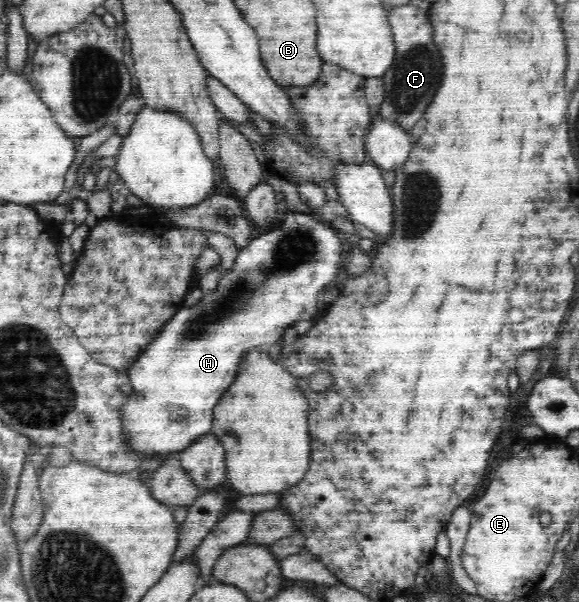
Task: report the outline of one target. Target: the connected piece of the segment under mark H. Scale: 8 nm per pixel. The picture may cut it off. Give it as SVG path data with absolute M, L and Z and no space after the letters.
M290 212L288 215L283 216L283 221L277 228L252 239L239 251L234 266L230 268L228 274L224 274L221 277L215 291L212 294L206 294L196 306L180 307L179 311L166 323L166 326L160 330L160 334L144 347L144 350L136 357L136 360L126 369L133 393L126 396L126 402L124 402L124 406L120 409L120 414L123 422L123 433L127 438L129 448L135 450L136 454L143 454L143 456L146 456L146 454L150 457L166 456L166 454L173 456L186 450L192 442L200 439L200 436L210 433L213 423L213 410L216 408L216 404L219 404L220 398L222 398L226 389L236 378L236 370L238 370L238 364L242 360L242 354L246 350L250 350L252 346L274 344L284 334L284 330L288 326L294 326L294 322L312 320L316 316L318 292L324 290L324 284L330 284L334 280L336 272L342 266L342 254L347 254L347 250L348 244L338 238L337 231L331 224L309 213Z

